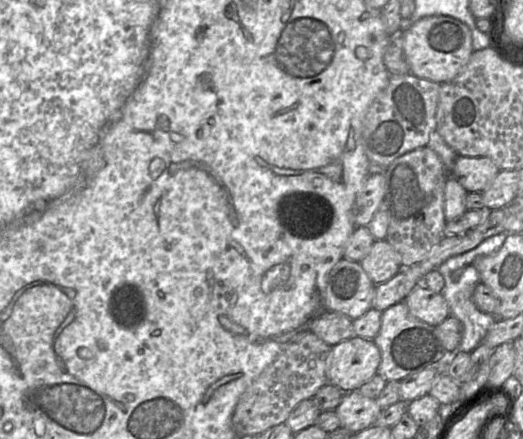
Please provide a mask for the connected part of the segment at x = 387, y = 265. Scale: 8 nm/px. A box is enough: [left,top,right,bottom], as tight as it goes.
[359,239,402,285]

